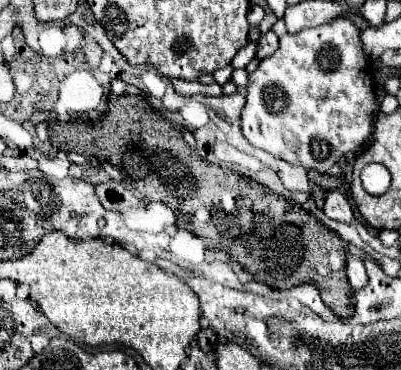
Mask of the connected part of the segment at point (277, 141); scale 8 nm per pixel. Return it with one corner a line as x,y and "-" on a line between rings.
345,18
331,20
319,28
309,28
297,34
286,33
280,38
273,56
261,60
259,68
249,76
247,102
241,112
243,136
261,150
303,168
329,172
347,152
357,152
371,138
375,114
375,90
367,60
361,52
359,30

